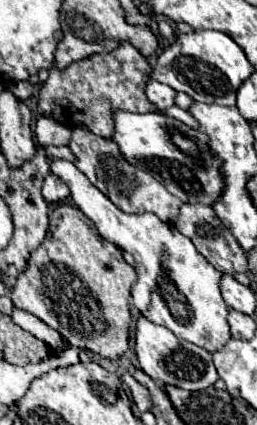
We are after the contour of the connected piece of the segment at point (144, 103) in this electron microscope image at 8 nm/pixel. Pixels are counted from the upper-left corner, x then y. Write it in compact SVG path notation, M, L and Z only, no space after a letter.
M118 43L110 53L96 53L82 61L74 61L64 69L52 65L48 79L38 93L38 115L50 117L66 127L86 127L90 133L112 139L114 113L156 113L158 109L146 97L146 83L150 81L152 65L130 43Z

